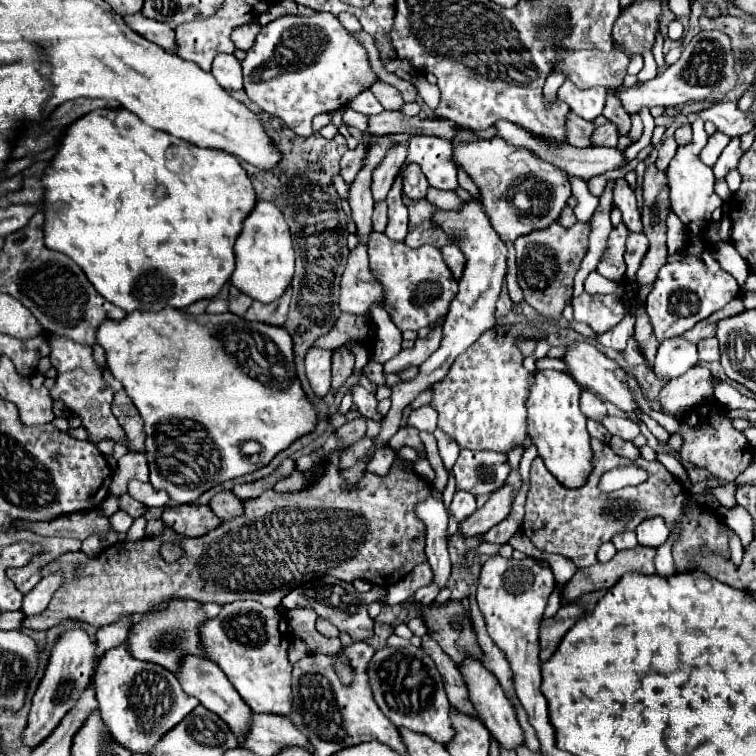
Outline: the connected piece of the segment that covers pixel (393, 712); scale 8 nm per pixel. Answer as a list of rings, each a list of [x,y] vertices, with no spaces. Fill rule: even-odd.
[[[388,646],[378,650],[370,662],[368,676],[376,704],[394,726],[426,734],[440,744],[446,744],[450,738],[454,738],[454,730],[450,726],[450,702],[446,698],[442,676],[422,648],[410,646],[398,650]]]

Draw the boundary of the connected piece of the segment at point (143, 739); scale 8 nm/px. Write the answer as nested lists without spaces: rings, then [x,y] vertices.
[[[126,644],[108,650],[100,660],[96,674],[96,700],[106,732],[114,742],[132,754],[152,754],[162,734],[172,730],[200,704],[196,698],[186,696],[174,674],[158,664],[142,660],[138,662],[132,658],[126,650]]]

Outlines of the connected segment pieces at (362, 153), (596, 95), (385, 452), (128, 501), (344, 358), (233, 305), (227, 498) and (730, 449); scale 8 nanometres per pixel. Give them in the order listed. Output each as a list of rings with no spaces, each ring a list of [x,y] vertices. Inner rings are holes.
[[[358,142],[356,148],[348,148],[348,152],[342,156],[342,170],[340,170],[340,176],[350,184],[358,170],[362,170],[364,162],[366,162],[366,152],[368,152],[368,142]]]
[[[564,82],[558,90],[558,100],[566,102],[574,114],[578,114],[584,120],[594,120],[602,114],[604,102],[606,102],[606,88],[590,88],[590,90],[580,90],[572,82]]]
[[[386,446],[386,448],[380,448],[374,452],[374,456],[368,460],[368,470],[370,472],[376,472],[378,476],[384,476],[386,472],[390,472],[390,466],[394,462],[394,452]]]
[[[124,494],[122,498],[120,498],[120,508],[122,510],[126,510],[132,518],[138,518],[138,516],[144,516],[146,514],[146,506],[142,506],[142,502],[138,502],[138,500],[134,500],[134,498],[130,498],[128,494]]]
[[[336,348],[332,356],[332,388],[340,388],[354,370],[354,356],[350,350]]]
[[[230,290],[230,296],[228,296],[228,310],[232,314],[238,314],[238,316],[244,316],[246,310],[250,308],[252,300],[248,296],[244,296],[242,292],[238,290]]]
[[[230,490],[216,494],[210,502],[210,508],[220,520],[230,520],[230,518],[242,516],[242,502]]]
[[[704,404],[700,408],[694,408],[680,422],[680,434],[684,436],[684,444],[680,448],[680,458],[686,464],[706,468],[712,476],[716,476],[720,480],[734,482],[736,476],[748,468],[748,464],[754,456],[754,448],[748,444],[744,434],[734,430],[730,420],[724,420],[720,414],[722,414],[722,408],[718,408],[716,404],[714,406]]]

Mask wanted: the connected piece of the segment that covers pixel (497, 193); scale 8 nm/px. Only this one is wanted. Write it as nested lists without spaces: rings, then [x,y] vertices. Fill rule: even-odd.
[[[488,138],[488,140],[474,140],[474,142],[460,142],[452,146],[452,158],[456,168],[464,170],[472,182],[478,186],[480,190],[480,200],[482,206],[490,218],[490,222],[496,228],[496,234],[506,242],[508,248],[508,274],[506,274],[506,282],[508,282],[508,290],[510,290],[510,300],[512,304],[522,304],[524,296],[520,286],[516,286],[516,270],[514,270],[514,242],[516,238],[520,238],[522,234],[530,234],[534,230],[542,230],[546,226],[550,226],[550,222],[556,222],[560,218],[562,208],[566,206],[566,200],[570,198],[570,180],[566,176],[566,172],[556,170],[556,172],[546,172],[546,186],[552,188],[550,192],[550,208],[544,216],[532,216],[532,214],[520,214],[506,198],[506,192],[510,190],[508,186],[514,184],[516,178],[530,178],[530,176],[540,176],[540,166],[538,166],[538,158],[534,156],[532,150],[524,148],[524,146],[514,146],[508,144],[502,138]]]

